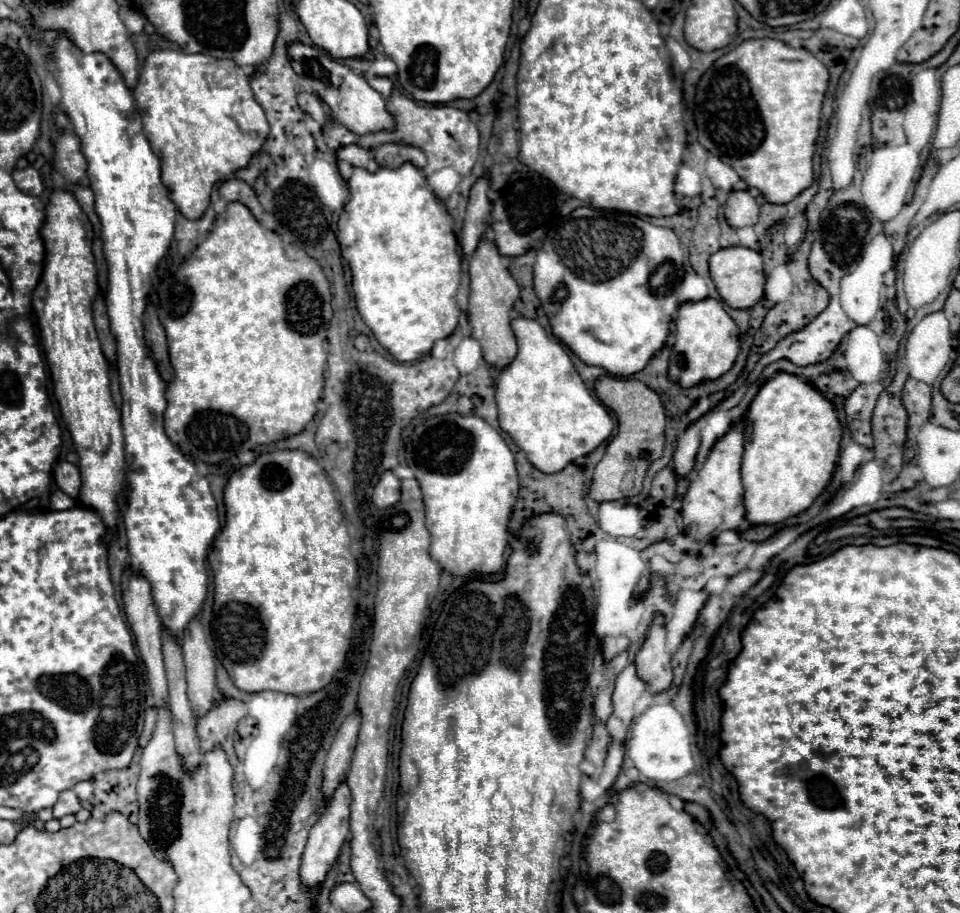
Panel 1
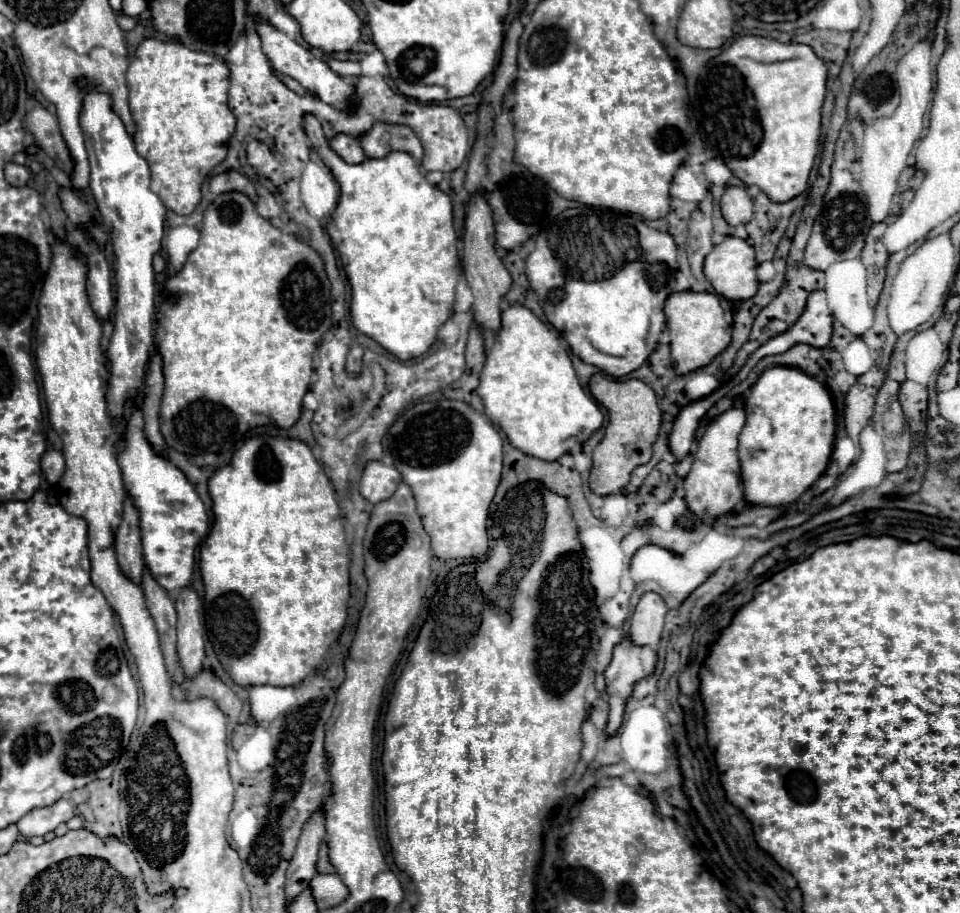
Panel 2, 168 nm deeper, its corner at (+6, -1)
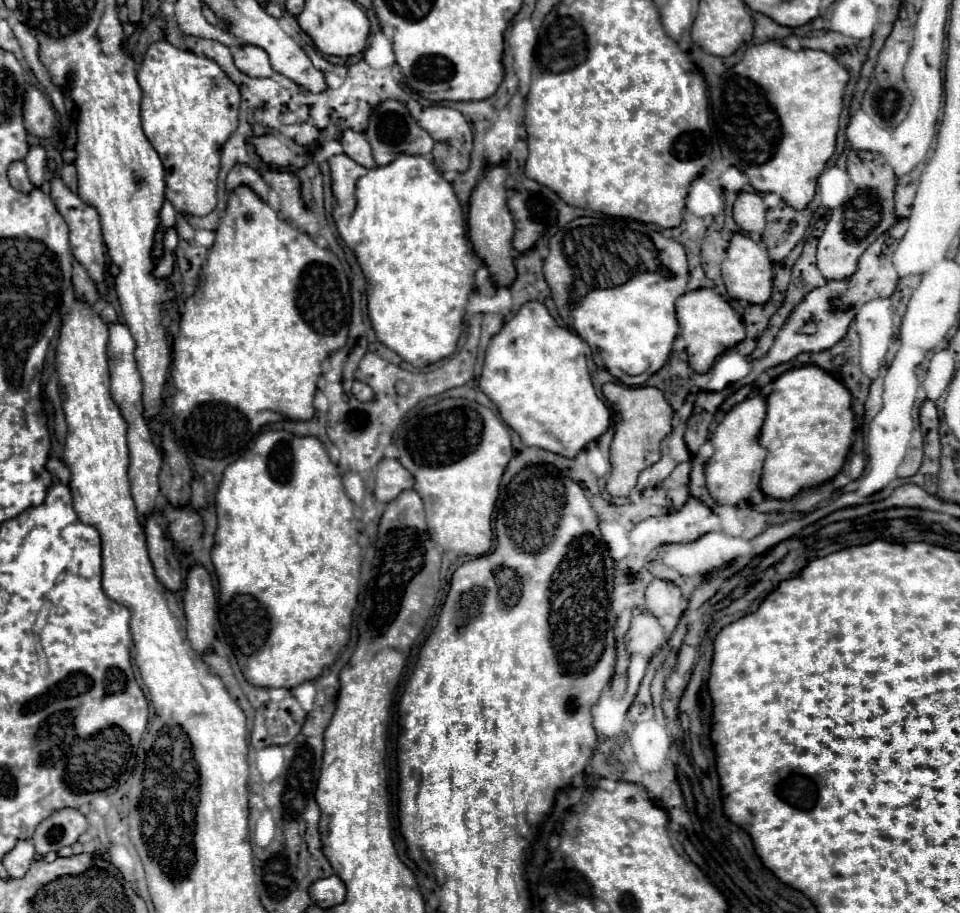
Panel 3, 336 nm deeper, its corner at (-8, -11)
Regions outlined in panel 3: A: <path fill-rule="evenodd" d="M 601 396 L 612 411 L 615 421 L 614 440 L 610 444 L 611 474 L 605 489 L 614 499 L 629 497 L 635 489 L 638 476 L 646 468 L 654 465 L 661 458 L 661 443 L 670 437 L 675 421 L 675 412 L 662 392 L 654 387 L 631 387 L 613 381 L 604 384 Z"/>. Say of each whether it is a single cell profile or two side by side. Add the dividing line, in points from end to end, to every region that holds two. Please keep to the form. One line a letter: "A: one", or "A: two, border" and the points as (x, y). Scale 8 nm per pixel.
A: one

